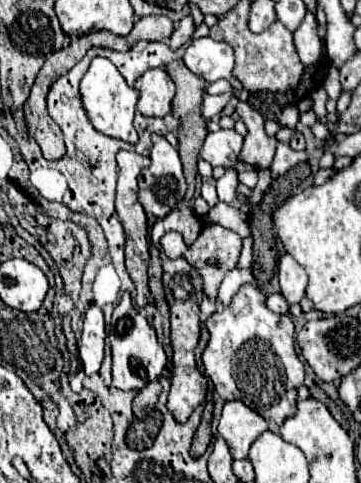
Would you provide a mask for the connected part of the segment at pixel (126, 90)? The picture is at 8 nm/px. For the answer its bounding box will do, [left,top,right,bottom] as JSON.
[80,57,138,145]

